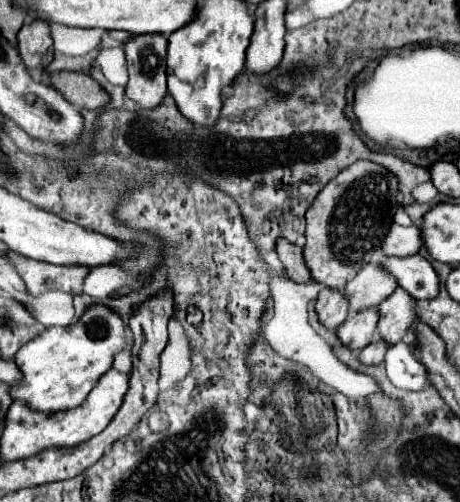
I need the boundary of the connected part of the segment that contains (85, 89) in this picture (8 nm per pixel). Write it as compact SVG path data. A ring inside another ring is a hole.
M57 72L53 74L53 86L65 94L65 98L77 106L77 108L87 108L87 110L99 110L101 106L107 104L107 94L103 88L91 80L87 74L81 72Z

